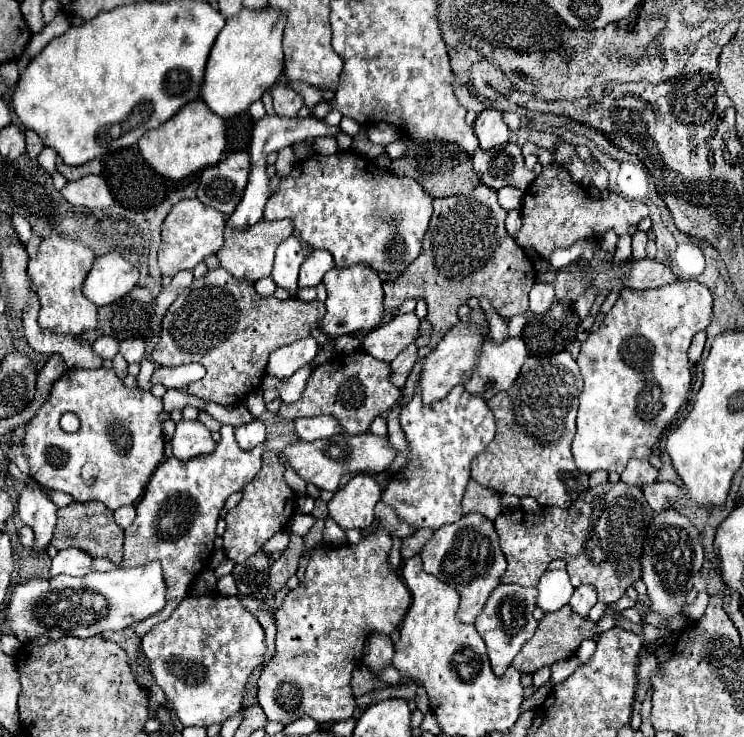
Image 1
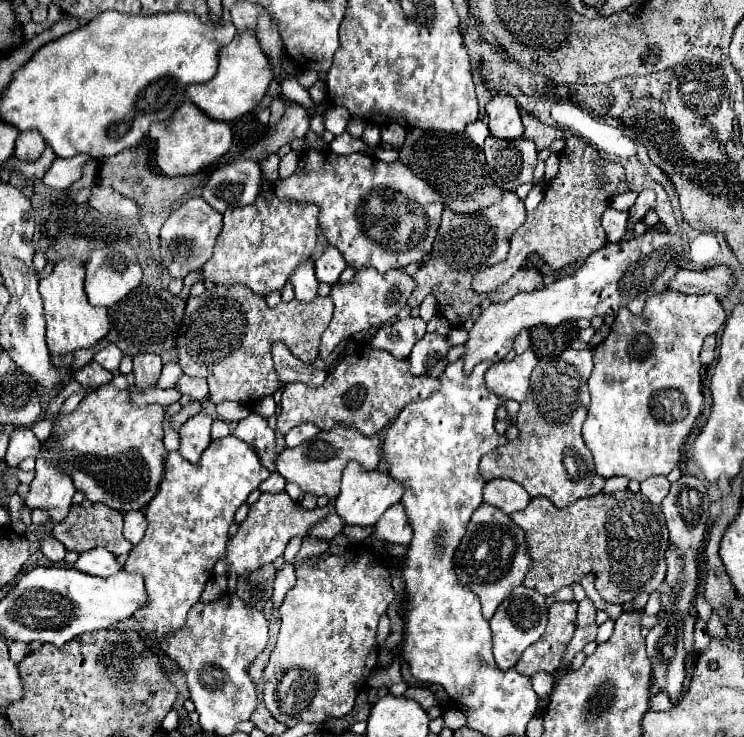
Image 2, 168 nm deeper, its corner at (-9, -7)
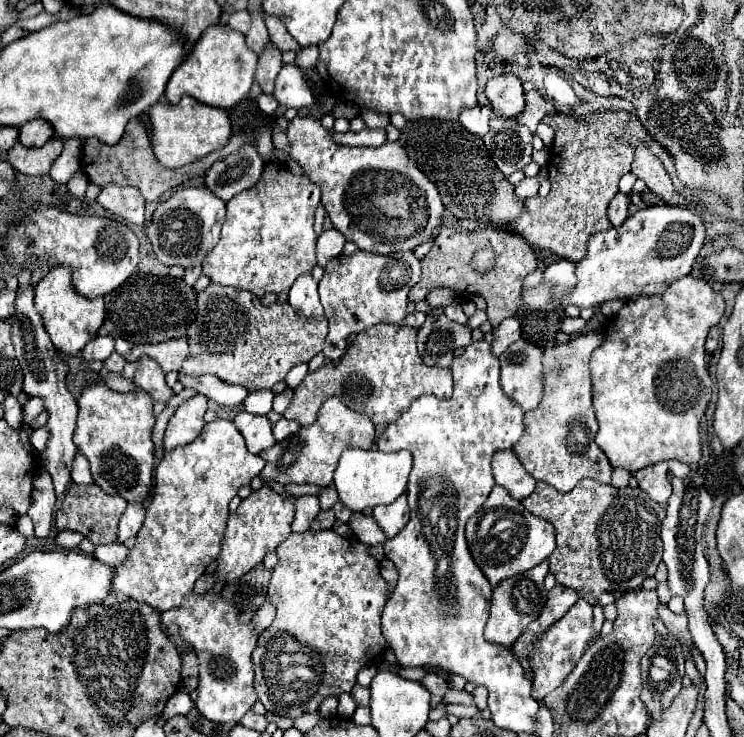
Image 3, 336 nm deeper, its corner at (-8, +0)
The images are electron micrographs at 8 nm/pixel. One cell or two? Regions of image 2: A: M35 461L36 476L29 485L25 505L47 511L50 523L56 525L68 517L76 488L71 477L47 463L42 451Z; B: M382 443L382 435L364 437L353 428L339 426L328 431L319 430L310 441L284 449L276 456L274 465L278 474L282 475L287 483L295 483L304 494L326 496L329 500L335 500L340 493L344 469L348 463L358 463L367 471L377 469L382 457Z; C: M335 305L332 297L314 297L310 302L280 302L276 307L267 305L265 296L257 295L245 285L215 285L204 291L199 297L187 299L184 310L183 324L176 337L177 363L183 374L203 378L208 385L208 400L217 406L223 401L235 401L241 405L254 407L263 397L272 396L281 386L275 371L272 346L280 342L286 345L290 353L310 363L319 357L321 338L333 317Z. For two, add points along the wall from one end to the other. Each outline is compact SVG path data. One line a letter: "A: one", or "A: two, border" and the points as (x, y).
A: one
B: one
C: one

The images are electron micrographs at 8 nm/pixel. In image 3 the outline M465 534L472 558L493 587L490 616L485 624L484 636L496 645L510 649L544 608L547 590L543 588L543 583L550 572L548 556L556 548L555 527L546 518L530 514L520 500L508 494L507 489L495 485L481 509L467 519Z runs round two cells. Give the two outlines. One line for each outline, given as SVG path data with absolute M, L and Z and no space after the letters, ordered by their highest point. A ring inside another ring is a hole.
M498 485L491 489L481 509L467 519L465 534L472 558L492 587L541 564L556 548L553 524L546 518L530 514L520 500Z
M543 560L522 574L502 580L498 586L493 587L490 602L490 616L485 624L485 638L496 645L510 649L515 641L526 632L527 625L538 618L546 602L547 590L543 588L544 580L549 573L549 561Z

